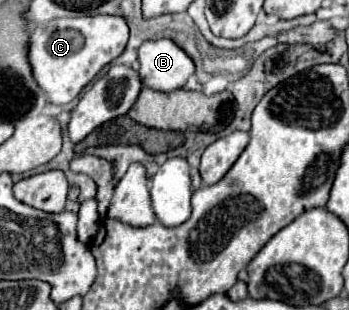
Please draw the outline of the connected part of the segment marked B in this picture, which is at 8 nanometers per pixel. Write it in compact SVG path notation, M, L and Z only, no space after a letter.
M170 38L144 42L138 50L138 62L144 86L158 92L184 88L188 78L196 72L194 60Z

